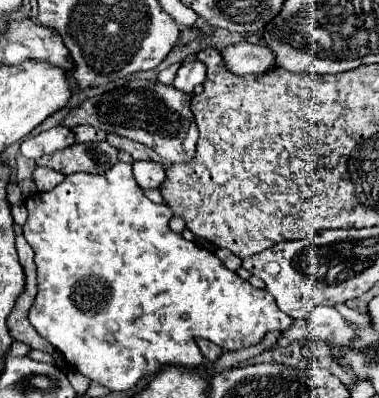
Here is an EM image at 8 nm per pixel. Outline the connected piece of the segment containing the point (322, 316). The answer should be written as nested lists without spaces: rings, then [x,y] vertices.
[[[318,306],[308,316],[310,336],[322,342],[334,342],[334,346],[342,346],[350,350],[350,342],[354,340],[354,326],[334,308],[334,306]]]

